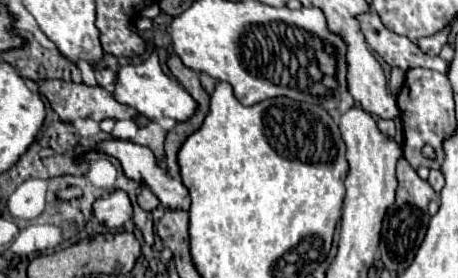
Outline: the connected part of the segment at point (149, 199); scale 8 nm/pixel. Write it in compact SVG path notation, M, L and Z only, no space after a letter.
M147 186L141 188L141 192L139 192L139 196L137 196L137 202L139 202L139 206L141 206L143 210L149 210L149 212L159 206L159 200L157 200L155 194L151 192L151 188L147 188Z

